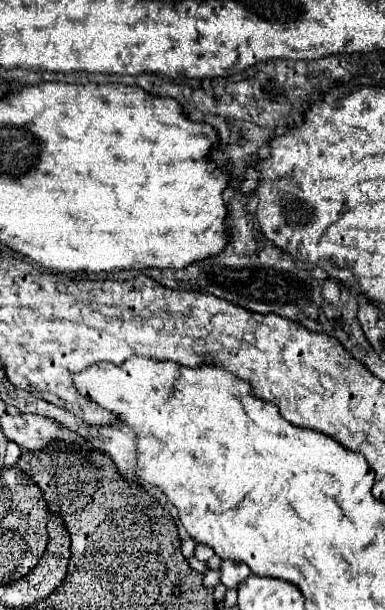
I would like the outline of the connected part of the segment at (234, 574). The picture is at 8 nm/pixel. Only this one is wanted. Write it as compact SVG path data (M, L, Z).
M221 561L219 565L219 573L221 573L221 583L227 587L227 589L235 589L245 577L251 575L249 567L243 565L241 561Z

